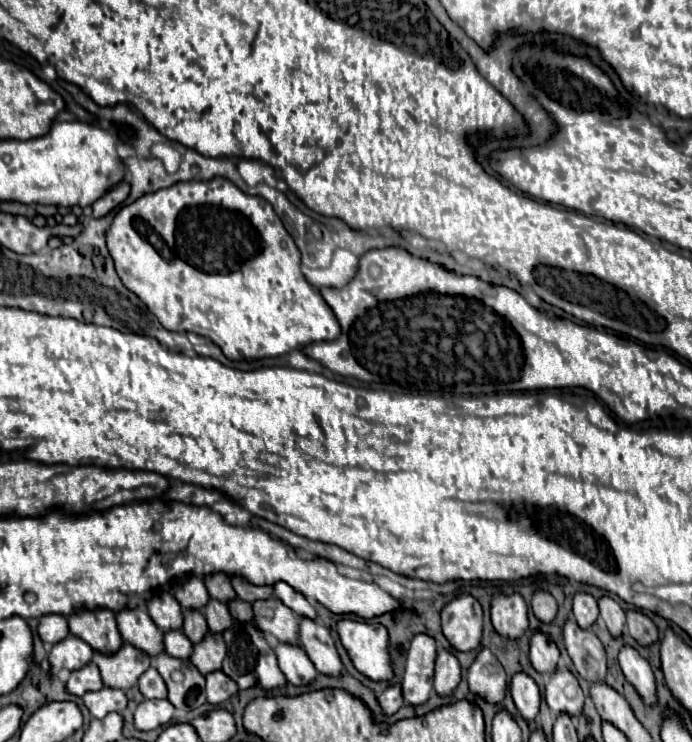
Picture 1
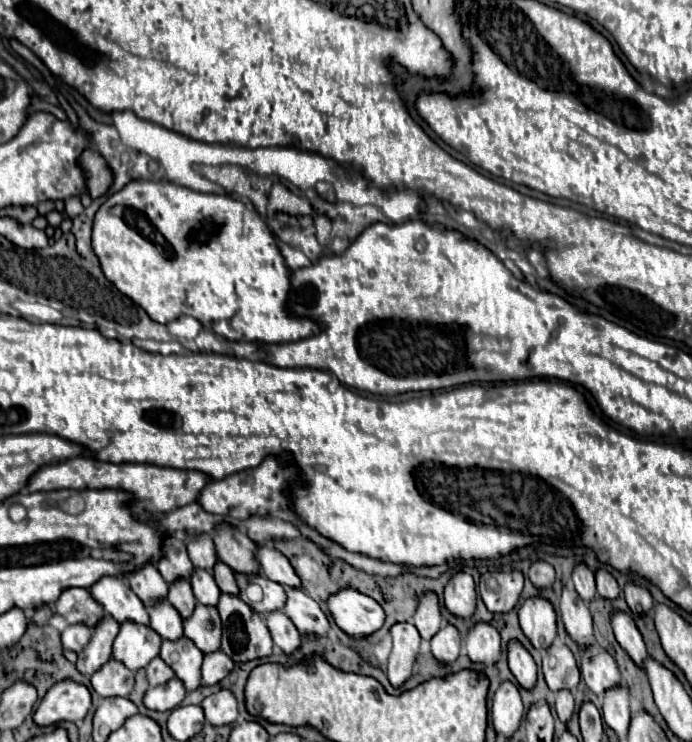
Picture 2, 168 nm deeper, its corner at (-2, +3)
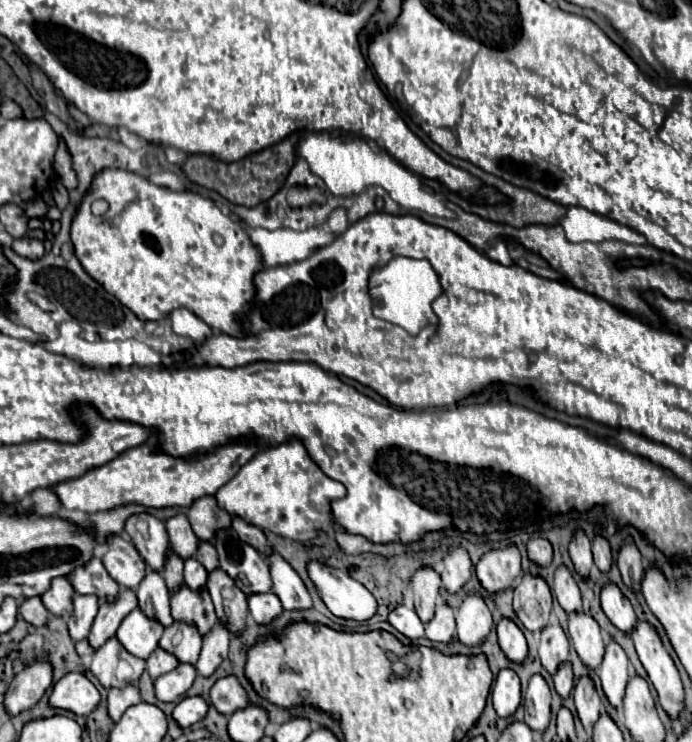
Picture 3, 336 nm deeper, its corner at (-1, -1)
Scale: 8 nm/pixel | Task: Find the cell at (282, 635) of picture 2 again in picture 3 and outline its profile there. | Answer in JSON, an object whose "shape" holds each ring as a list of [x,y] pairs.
{"shape":[[[271,591],[269,593],[261,593],[261,595],[247,595],[247,605],[249,605],[251,617],[259,625],[267,625],[269,621],[273,621],[283,611],[281,601]]]}

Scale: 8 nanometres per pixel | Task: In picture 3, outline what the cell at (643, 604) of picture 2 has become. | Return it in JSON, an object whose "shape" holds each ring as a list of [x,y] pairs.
{"shape":[[[631,537],[623,539],[623,545],[619,547],[617,555],[619,555],[619,571],[625,585],[629,589],[639,589],[643,577],[643,557]]]}

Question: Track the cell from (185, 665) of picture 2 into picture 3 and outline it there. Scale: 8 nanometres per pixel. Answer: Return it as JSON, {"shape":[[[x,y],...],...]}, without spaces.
{"shape":[[[173,621],[169,627],[165,627],[159,645],[173,653],[181,663],[197,663],[201,651],[201,633],[189,623]]]}

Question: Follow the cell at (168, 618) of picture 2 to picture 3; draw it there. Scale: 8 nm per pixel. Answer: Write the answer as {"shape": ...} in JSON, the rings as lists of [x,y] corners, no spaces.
{"shape":[[[147,569],[143,581],[137,587],[137,599],[139,599],[141,611],[147,617],[161,621],[165,627],[173,623],[173,617],[169,611],[169,589],[159,571]]]}

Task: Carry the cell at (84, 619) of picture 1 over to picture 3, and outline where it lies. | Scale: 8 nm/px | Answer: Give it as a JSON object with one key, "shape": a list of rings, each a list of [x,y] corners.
{"shape":[[[57,577],[49,585],[49,591],[45,591],[45,595],[41,595],[41,601],[47,607],[47,611],[51,611],[53,615],[69,615],[71,607],[73,607],[71,595],[73,595],[73,587],[71,587],[69,579]]]}

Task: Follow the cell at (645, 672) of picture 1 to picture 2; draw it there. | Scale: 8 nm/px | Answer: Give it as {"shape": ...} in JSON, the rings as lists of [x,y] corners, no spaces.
{"shape":[[[614,613],[612,627],[614,627],[614,635],[616,635],[616,641],[620,643],[620,647],[630,655],[630,659],[638,667],[644,669],[644,661],[648,659],[648,651],[646,651],[644,639],[642,639],[640,631],[636,629],[632,617],[628,617],[624,613]]]}

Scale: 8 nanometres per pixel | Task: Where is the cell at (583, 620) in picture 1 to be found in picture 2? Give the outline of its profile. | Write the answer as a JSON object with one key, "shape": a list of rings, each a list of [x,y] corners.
{"shape":[[[578,565],[572,573],[572,581],[576,587],[576,593],[580,595],[582,601],[590,603],[596,597],[596,583],[594,583],[594,573],[586,565]]]}

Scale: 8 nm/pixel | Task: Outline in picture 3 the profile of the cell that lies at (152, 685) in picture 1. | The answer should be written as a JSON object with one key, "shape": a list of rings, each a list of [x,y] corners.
{"shape":[[[157,647],[157,651],[153,651],[153,655],[149,655],[147,659],[147,671],[153,679],[173,671],[177,665],[179,665],[179,659],[175,655],[169,655],[169,651],[161,651],[161,647]]]}

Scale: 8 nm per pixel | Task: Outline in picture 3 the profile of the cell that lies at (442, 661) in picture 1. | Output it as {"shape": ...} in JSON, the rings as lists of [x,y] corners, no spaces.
{"shape":[[[439,601],[433,619],[425,623],[425,637],[431,641],[449,643],[453,635],[455,635],[455,611],[445,601]]]}

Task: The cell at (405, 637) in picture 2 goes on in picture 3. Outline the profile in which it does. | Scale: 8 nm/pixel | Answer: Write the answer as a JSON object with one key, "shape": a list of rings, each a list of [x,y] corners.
{"shape":[[[407,603],[397,605],[397,607],[389,613],[389,623],[391,623],[397,631],[401,631],[405,637],[409,637],[411,641],[425,635],[425,633],[423,633],[423,623],[421,623],[421,619],[417,617],[415,609],[413,609],[411,605],[407,605]]]}

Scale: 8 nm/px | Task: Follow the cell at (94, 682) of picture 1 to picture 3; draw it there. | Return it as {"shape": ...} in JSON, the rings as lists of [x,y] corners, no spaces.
{"shape":[[[121,587],[117,593],[115,601],[103,601],[99,605],[99,613],[93,621],[91,633],[89,633],[89,643],[97,649],[101,647],[109,637],[113,637],[117,633],[117,627],[121,625],[121,621],[137,607],[137,597],[133,589]]]}

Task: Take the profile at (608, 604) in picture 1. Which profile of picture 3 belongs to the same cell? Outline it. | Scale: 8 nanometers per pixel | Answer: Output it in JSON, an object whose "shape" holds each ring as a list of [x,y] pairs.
{"shape":[[[595,535],[595,539],[593,539],[593,559],[595,559],[595,565],[601,571],[609,571],[609,567],[611,567],[611,547],[609,547],[609,541],[603,535]]]}

